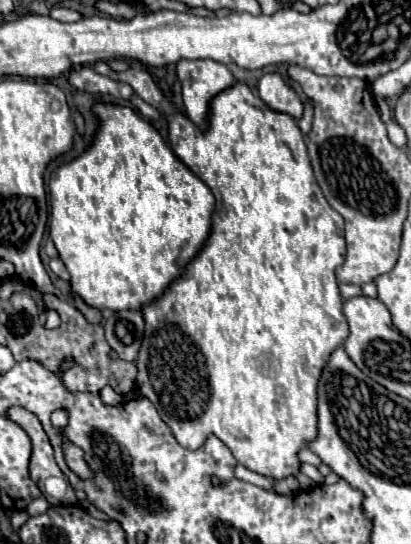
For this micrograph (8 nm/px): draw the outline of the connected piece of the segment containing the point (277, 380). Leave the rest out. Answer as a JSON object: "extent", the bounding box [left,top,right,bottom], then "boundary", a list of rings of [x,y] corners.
{"extent":[95,61,348,490],"boundary":[[[99,61],[95,70],[99,74],[112,78],[112,80],[130,84],[134,88],[134,92],[144,102],[148,102],[150,106],[160,110],[164,114],[164,118],[168,118],[168,138],[170,138],[170,146],[172,146],[174,154],[202,182],[208,184],[208,188],[212,190],[212,194],[216,198],[216,208],[212,214],[212,230],[210,230],[208,240],[200,248],[200,252],[188,262],[182,276],[178,276],[166,288],[164,294],[160,294],[156,300],[152,300],[150,304],[144,304],[140,308],[140,312],[144,316],[144,338],[142,338],[140,354],[136,358],[136,366],[138,366],[136,382],[138,382],[140,394],[146,396],[148,400],[152,400],[160,418],[172,428],[180,446],[196,450],[204,444],[208,434],[216,434],[232,450],[234,458],[240,464],[244,464],[246,468],[250,468],[258,474],[264,474],[268,478],[296,476],[302,490],[314,488],[315,483],[312,484],[310,478],[298,472],[300,462],[298,462],[296,454],[302,446],[306,446],[308,440],[316,438],[316,384],[318,384],[320,372],[322,372],[330,352],[334,348],[338,348],[348,338],[348,322],[346,322],[346,316],[342,314],[342,296],[338,292],[338,280],[334,276],[334,270],[344,262],[346,244],[344,244],[344,218],[326,202],[320,186],[316,184],[316,178],[314,178],[314,172],[312,172],[312,166],[308,160],[308,152],[306,152],[306,142],[304,142],[304,136],[302,136],[296,120],[292,116],[288,116],[286,112],[276,112],[268,104],[264,104],[260,100],[260,96],[246,82],[236,82],[230,88],[218,92],[210,100],[206,128],[202,130],[162,94],[162,90],[156,86],[156,82],[146,70],[142,70],[142,68],[132,70],[130,68],[124,72],[114,72],[105,61]]]}

